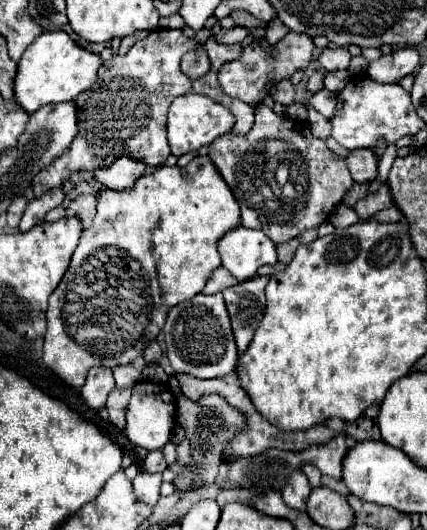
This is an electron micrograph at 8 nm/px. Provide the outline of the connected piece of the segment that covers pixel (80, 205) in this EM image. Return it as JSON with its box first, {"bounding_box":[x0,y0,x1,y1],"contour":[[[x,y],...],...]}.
{"bounding_box":[67,194,97,228],"contour":[[[83,194],[77,196],[67,204],[67,216],[77,216],[83,220],[83,228],[89,228],[95,218],[95,206],[97,206],[97,196],[93,194]]]}

